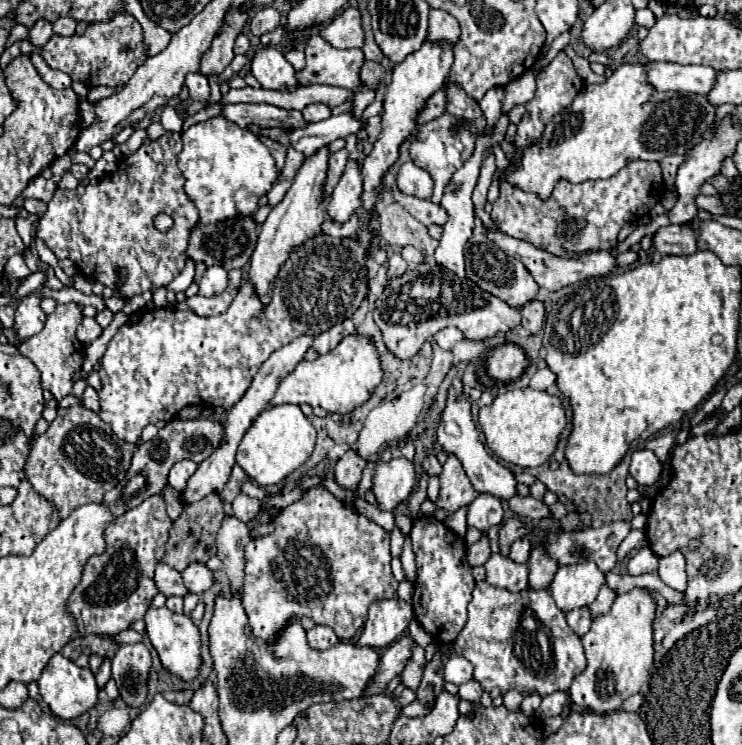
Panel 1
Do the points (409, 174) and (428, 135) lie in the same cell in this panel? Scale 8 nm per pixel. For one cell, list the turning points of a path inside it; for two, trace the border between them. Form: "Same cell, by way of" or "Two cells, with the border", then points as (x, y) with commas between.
Two cells, with the border (411, 160), (416, 165), (422, 167), (422, 169), (428, 171), (432, 176), (434, 188), (431, 200)

